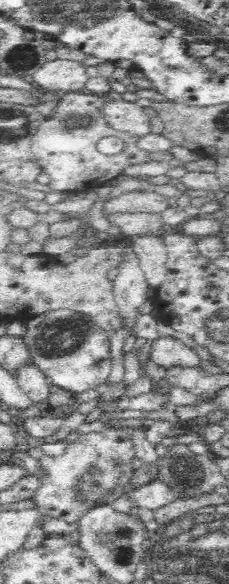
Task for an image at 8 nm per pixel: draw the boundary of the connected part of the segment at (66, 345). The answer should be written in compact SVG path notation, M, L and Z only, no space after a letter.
M59 309L33 316L24 325L26 330L22 338L30 359L44 373L47 381L77 395L106 384L107 377L113 369L113 355L111 355L111 347L109 346L110 333L99 326L95 317L79 311L71 311L71 309Z

